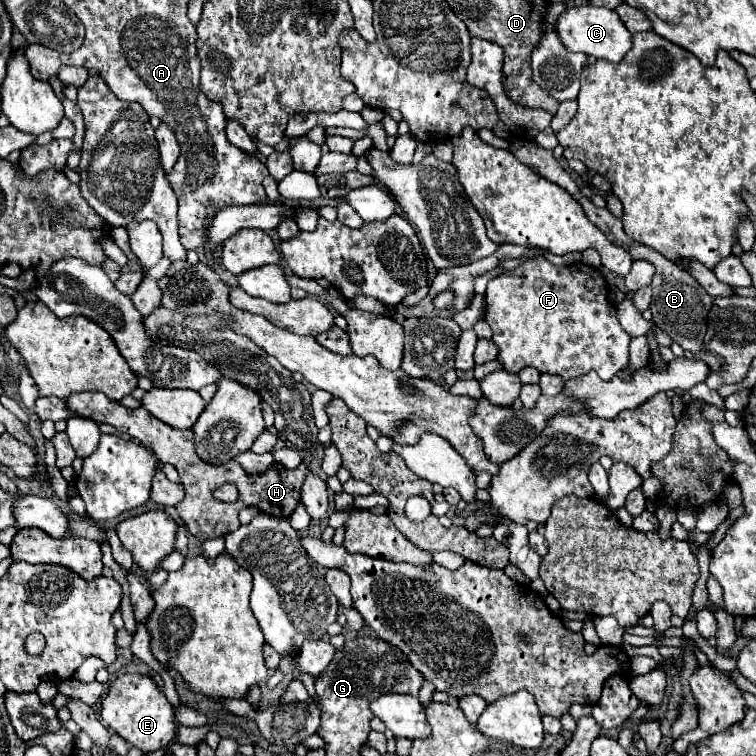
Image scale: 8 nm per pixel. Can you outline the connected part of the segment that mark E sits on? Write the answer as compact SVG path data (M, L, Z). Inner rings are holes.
M120 675L114 679L110 691L104 695L100 705L100 717L104 725L122 735L130 745L142 749L144 753L166 747L176 737L176 721L172 705L166 695L158 689L158 685L146 675Z

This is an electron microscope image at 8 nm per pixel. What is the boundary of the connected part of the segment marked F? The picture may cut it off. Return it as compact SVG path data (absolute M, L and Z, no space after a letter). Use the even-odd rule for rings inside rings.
M544 257L530 259L524 265L488 281L484 319L492 327L492 341L498 345L498 361L508 373L536 367L542 373L560 375L564 383L568 383L572 379L580 379L588 371L596 371L600 379L608 381L612 375L628 367L630 335L620 327L616 311L608 301L608 283L596 267L588 267L584 263L556 267Z

